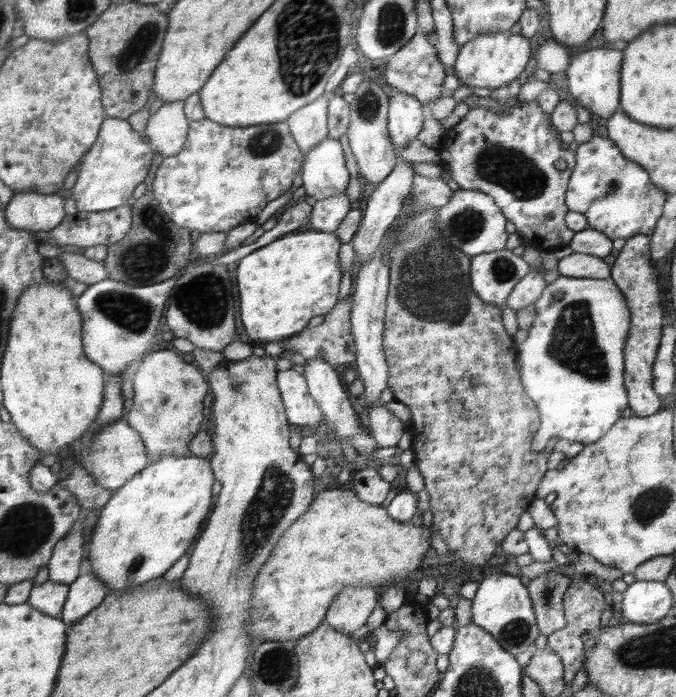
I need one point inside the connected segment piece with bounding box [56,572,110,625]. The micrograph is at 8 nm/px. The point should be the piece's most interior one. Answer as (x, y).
(88, 591)

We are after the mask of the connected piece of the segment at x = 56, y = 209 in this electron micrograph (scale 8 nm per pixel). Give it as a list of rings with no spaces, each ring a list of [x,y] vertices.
[[[40,192],[15,193],[7,206],[6,217],[12,227],[29,231],[49,231],[62,222],[64,196]]]

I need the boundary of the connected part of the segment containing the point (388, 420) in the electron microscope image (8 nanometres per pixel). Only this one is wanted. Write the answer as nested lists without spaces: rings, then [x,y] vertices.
[[[376,406],[365,412],[368,415],[368,424],[372,437],[381,448],[397,447],[398,443],[407,431],[401,422],[385,406]]]

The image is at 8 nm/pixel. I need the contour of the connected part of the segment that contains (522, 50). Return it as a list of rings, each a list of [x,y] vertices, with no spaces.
[[[508,31],[493,33],[480,33],[458,50],[454,68],[451,72],[459,79],[461,84],[470,87],[500,88],[504,84],[518,78],[526,68],[532,57],[529,40],[522,34],[512,34]]]

